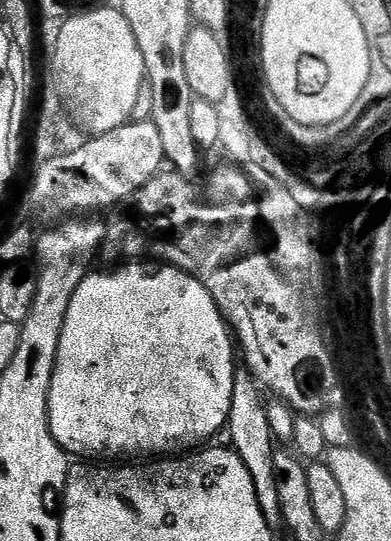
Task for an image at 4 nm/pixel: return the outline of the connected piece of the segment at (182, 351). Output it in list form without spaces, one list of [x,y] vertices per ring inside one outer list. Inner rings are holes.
[[[130,262],[108,269],[112,270],[104,270],[101,274],[88,273],[82,284],[78,284],[78,292],[74,292],[70,308],[66,308],[66,324],[62,324],[62,340],[58,340],[58,356],[48,393],[48,423],[54,440],[64,449],[65,454],[76,460],[156,460],[161,456],[175,455],[177,452],[188,452],[207,443],[212,440],[207,438],[214,437],[219,430],[221,433],[227,427],[230,400],[234,396],[234,376],[238,369],[238,358],[234,353],[234,338],[228,323],[220,315],[210,292],[206,292],[206,288],[198,279],[192,278],[184,270],[167,264],[146,262]],[[118,422],[120,430],[112,430],[112,436],[106,436],[106,428],[118,428]]]

